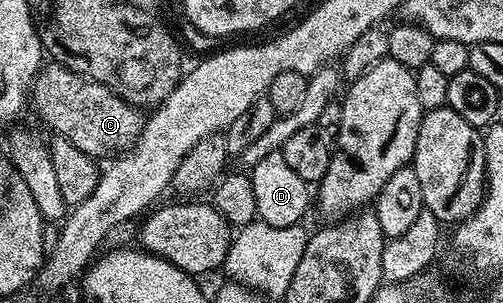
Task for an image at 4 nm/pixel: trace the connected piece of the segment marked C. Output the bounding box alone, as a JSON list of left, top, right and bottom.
[29,62,145,158]

